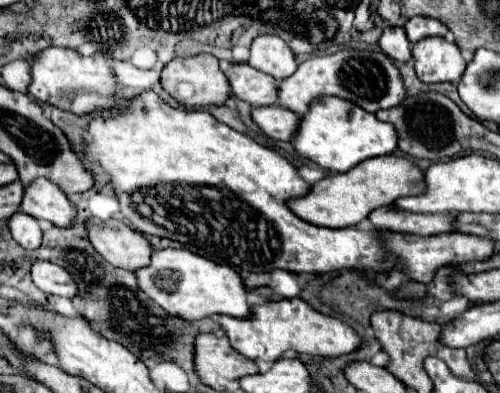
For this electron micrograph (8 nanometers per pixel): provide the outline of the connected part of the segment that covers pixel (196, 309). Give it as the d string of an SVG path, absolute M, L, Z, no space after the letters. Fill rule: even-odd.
M155 249L151 255L151 263L147 267L137 269L135 275L139 289L157 305L161 305L169 315L177 315L187 321L203 319L207 315L249 315L245 285L239 273L225 263L213 263L187 249Z

